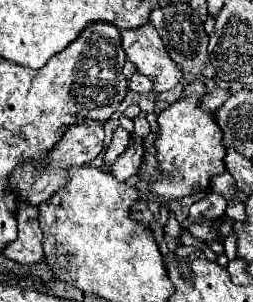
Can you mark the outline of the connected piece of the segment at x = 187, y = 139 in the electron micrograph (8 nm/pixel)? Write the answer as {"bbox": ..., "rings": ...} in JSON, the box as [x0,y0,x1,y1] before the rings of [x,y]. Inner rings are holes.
{"bbox":[151,81,225,199],"rings":[[[191,81],[185,85],[181,99],[169,105],[165,111],[159,113],[159,139],[153,143],[157,149],[157,159],[161,173],[165,175],[163,181],[153,181],[151,191],[161,199],[177,199],[191,193],[197,193],[203,187],[209,187],[209,179],[225,171],[225,147],[221,143],[221,129],[213,119],[215,113],[205,111],[201,107],[201,99],[205,97],[207,87],[203,81]]]}

